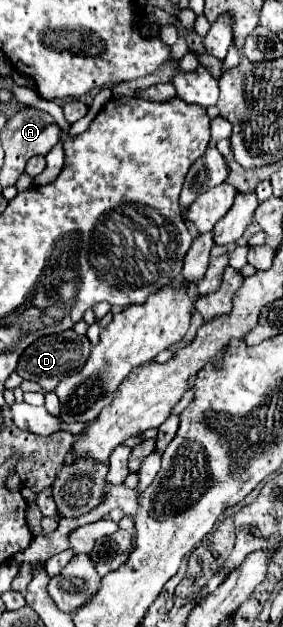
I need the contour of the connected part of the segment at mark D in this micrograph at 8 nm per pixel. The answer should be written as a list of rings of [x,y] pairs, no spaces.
[[[73,330],[61,332],[61,334],[53,334],[53,336],[45,336],[45,338],[41,338],[41,340],[35,340],[35,342],[23,352],[23,356],[21,356],[19,364],[17,364],[17,374],[19,374],[21,378],[25,378],[25,380],[35,380],[35,382],[41,384],[45,390],[51,392],[51,390],[57,388],[57,384],[59,384],[63,378],[67,378],[67,376],[79,372],[79,370],[85,366],[85,362],[87,362],[87,358],[89,358],[89,352],[91,352],[91,342],[89,342],[89,338],[87,338],[87,336],[79,336],[79,334],[75,334]]]

